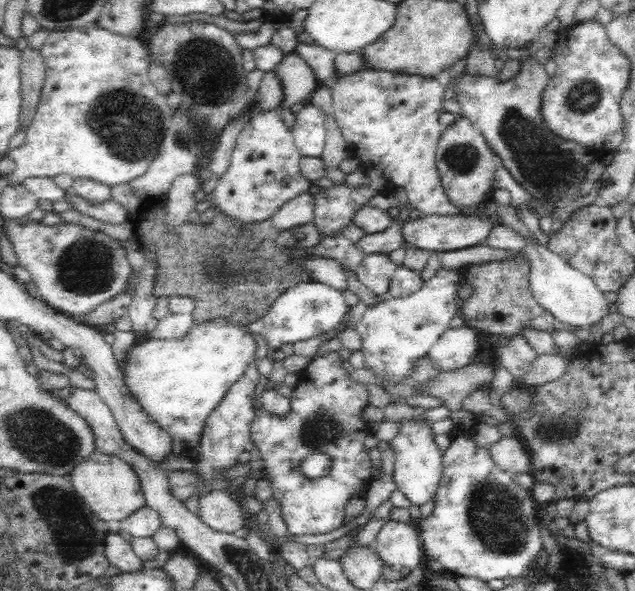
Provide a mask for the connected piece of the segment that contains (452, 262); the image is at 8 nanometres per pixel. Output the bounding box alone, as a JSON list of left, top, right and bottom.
[439,245,515,270]

